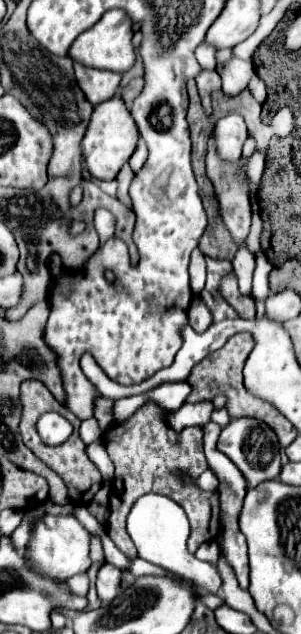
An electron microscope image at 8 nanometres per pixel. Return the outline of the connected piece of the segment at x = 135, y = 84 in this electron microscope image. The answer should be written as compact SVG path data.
M136 78L122 89L121 97L129 105L142 91L144 78Z

